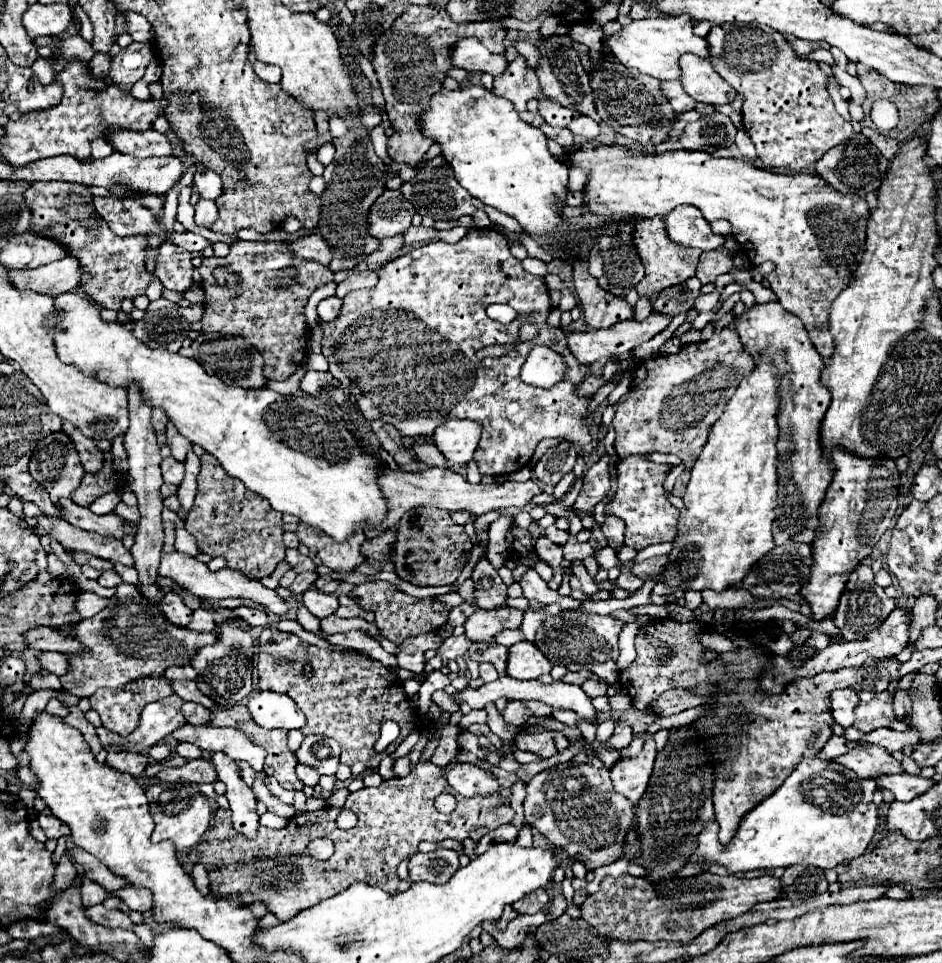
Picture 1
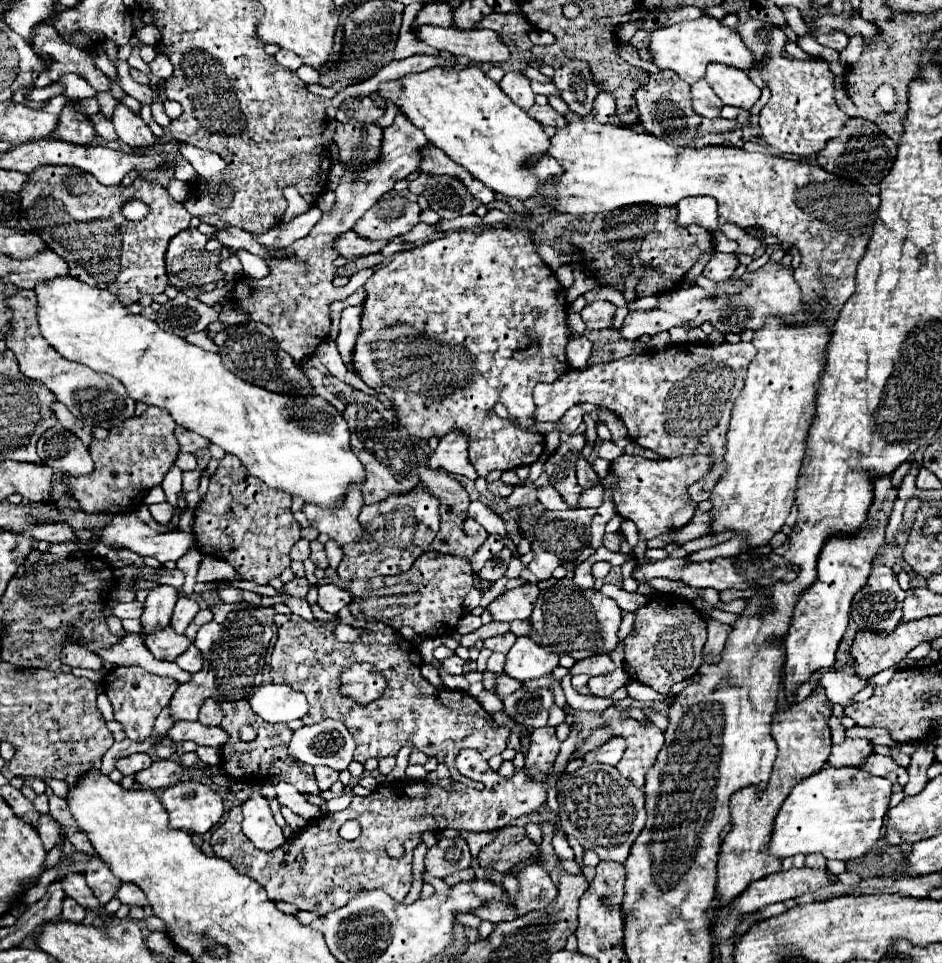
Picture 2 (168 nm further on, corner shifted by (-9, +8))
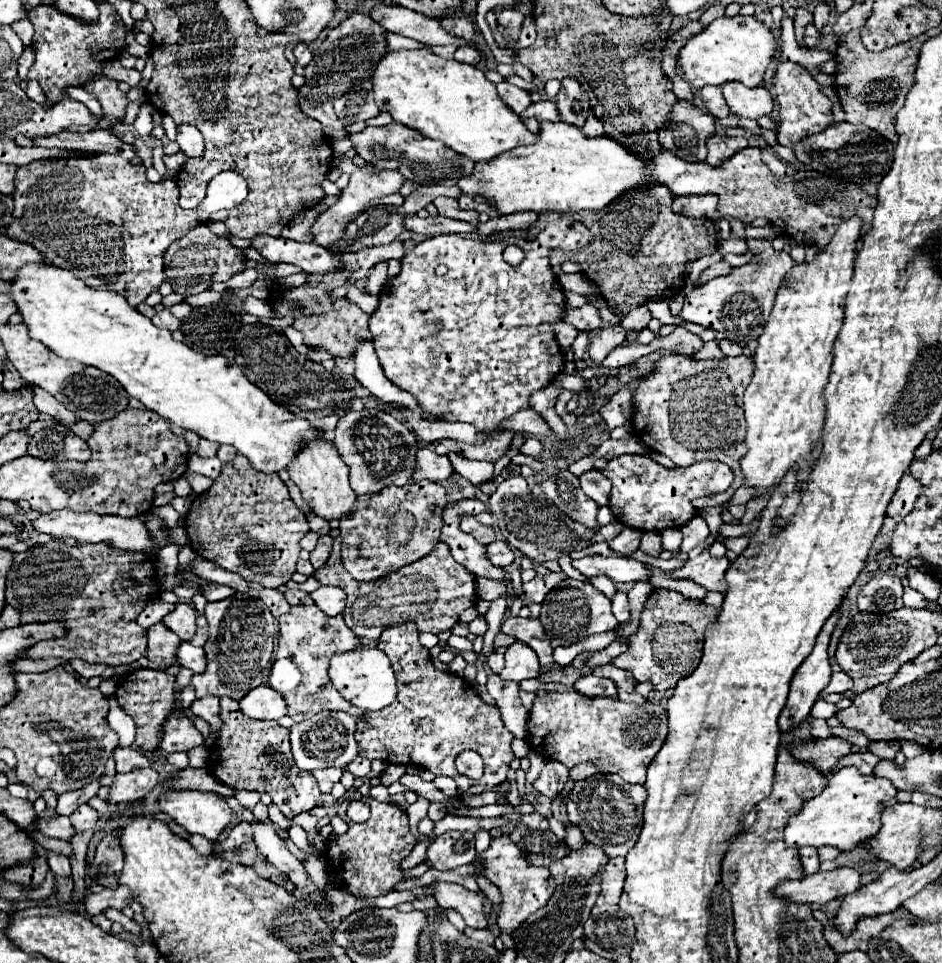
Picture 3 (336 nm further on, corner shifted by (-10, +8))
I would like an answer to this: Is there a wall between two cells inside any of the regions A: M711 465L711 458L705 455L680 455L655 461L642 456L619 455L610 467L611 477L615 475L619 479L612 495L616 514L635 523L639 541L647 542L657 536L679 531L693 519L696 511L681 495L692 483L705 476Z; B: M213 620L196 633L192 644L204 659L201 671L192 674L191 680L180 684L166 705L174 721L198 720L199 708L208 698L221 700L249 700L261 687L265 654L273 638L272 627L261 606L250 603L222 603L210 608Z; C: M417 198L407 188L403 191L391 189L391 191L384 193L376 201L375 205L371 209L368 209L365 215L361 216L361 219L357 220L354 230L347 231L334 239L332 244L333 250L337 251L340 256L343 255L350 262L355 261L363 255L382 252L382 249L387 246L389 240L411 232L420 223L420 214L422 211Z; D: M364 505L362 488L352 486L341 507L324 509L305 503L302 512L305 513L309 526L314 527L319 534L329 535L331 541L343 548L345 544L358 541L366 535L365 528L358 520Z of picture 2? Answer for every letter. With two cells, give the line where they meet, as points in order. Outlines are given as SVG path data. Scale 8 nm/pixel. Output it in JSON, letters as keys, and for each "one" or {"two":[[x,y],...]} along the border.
{"A":"one","B":"one","C":{"two":[[354,229],[362,237],[383,239],[386,242]]},"D":"one"}

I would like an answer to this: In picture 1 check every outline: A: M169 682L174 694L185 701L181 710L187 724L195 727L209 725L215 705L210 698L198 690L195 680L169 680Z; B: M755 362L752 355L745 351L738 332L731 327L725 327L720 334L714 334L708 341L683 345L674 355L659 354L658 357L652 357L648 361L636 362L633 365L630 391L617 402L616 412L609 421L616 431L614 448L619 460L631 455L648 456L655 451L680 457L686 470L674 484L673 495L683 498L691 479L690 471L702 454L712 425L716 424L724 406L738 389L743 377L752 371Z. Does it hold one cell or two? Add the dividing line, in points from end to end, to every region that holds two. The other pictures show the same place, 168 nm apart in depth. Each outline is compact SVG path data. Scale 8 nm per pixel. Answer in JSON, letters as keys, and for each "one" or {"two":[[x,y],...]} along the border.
{"A":{"two":[[185,702],[198,702],[212,710]]},"B":"one"}

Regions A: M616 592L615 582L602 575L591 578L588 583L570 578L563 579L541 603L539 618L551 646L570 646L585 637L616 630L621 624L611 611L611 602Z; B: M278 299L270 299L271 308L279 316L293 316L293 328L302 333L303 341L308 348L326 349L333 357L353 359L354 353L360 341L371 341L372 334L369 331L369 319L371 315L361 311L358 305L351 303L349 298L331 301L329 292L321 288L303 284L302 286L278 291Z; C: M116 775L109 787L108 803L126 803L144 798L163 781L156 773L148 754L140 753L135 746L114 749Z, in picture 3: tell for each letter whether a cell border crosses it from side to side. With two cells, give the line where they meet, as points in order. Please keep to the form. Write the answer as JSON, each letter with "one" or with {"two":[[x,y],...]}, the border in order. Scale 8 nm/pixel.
{"A":{"two":[[588,582],[597,588],[610,602]]},"B":"one","C":{"two":[[152,765],[134,770],[117,774]]}}

